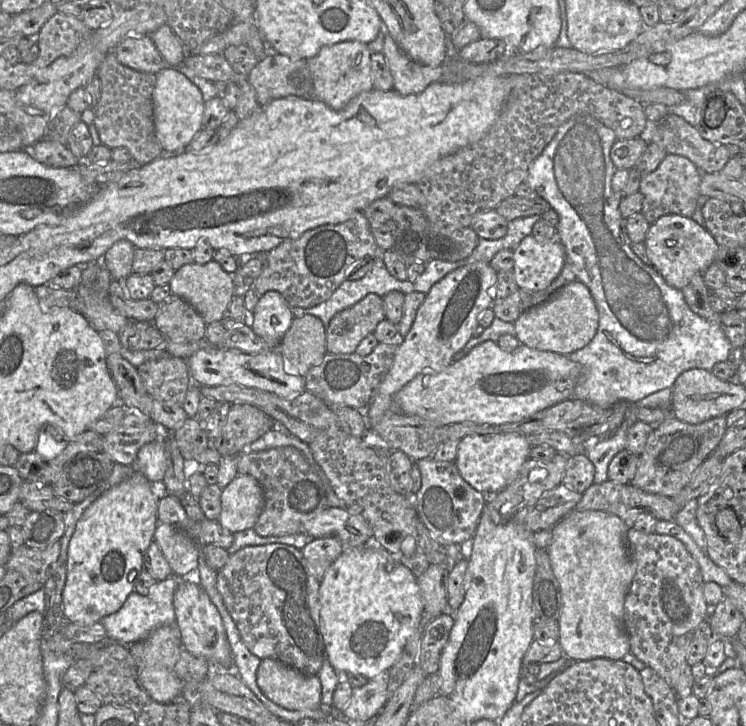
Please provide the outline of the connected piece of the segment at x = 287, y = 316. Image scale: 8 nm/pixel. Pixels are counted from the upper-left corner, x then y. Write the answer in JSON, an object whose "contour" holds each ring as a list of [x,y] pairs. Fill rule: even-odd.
{"contour":[[[268,291],[259,297],[249,316],[250,327],[270,346],[276,347],[293,320],[291,307],[277,291]]]}

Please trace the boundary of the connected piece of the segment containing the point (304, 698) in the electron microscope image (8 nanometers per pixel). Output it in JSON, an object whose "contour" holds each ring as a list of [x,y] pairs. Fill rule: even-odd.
{"contour":[[[273,658],[261,659],[256,682],[263,694],[288,710],[320,709],[321,683],[317,675],[306,675]]]}

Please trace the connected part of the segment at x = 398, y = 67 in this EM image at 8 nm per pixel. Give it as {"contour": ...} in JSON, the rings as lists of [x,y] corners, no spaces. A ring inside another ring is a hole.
{"contour":[[[389,34],[384,37],[382,52],[393,77],[393,90],[402,95],[424,91],[443,73],[442,65],[430,67],[410,59]]]}

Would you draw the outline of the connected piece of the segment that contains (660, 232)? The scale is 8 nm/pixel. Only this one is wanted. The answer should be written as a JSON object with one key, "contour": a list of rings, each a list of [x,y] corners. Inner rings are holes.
{"contour":[[[676,214],[661,216],[650,224],[645,245],[651,266],[666,283],[682,290],[696,273],[703,273],[715,260],[719,245],[704,227],[692,218]]]}

